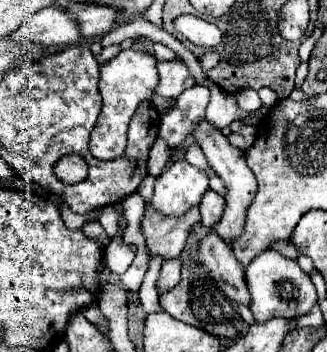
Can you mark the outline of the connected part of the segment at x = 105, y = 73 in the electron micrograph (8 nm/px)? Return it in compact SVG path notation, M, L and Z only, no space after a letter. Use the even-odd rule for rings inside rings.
M122 50L116 58L102 64L100 68L100 94L104 100L100 118L92 130L92 144L90 152L96 158L118 158L122 156L126 148L126 126L130 122L132 112L138 108L140 102L150 100L154 94L154 88L158 84L158 70L156 70L156 58L148 52L136 52L136 50Z

